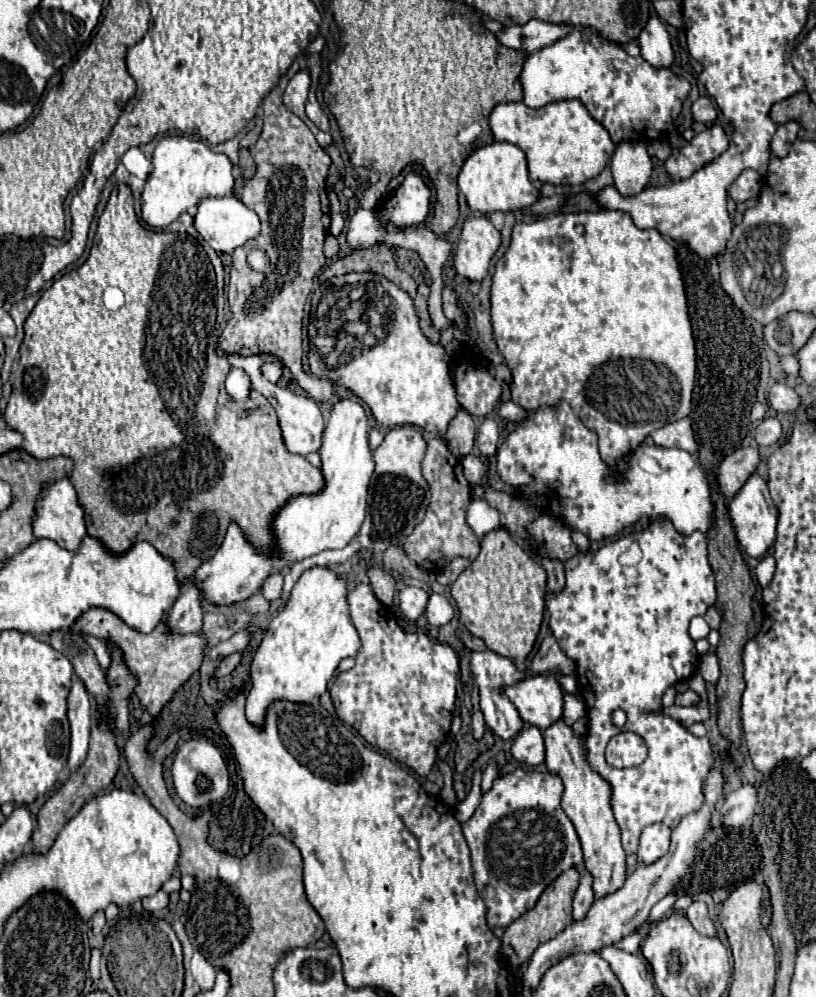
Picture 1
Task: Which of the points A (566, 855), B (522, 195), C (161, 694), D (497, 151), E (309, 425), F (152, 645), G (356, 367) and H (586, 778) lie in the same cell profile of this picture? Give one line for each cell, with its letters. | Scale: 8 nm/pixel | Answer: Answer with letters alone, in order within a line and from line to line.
A
B D
C F
E
G
H

